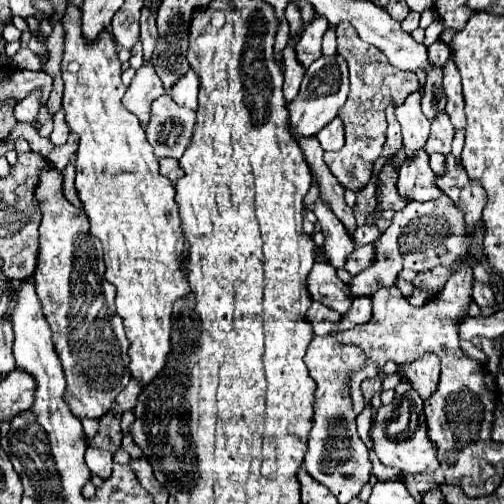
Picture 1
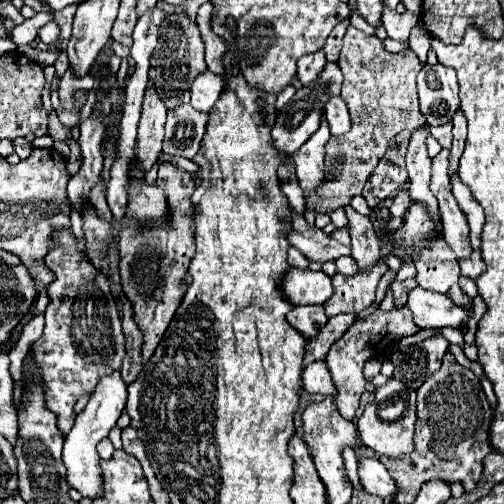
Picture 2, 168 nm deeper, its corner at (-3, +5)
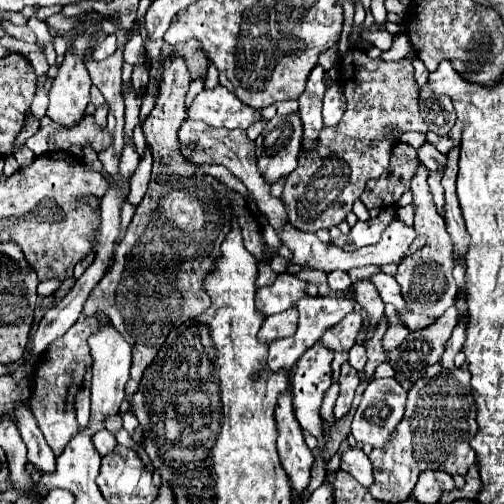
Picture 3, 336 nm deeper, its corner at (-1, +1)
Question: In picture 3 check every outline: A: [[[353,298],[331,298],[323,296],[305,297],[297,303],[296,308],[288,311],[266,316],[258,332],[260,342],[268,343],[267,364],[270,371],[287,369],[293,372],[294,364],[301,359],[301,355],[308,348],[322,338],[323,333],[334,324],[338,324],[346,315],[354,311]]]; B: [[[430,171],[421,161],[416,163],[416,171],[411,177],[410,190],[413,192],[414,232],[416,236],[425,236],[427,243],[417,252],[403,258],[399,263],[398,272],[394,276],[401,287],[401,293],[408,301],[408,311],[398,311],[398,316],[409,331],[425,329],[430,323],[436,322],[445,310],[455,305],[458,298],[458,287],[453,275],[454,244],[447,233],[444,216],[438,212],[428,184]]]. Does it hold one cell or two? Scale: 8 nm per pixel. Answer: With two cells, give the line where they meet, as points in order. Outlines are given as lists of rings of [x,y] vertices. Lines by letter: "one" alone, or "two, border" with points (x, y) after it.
A: two, border (296, 306), (298, 315), (296, 330), (291, 335), (272, 339), (268, 343)
B: one

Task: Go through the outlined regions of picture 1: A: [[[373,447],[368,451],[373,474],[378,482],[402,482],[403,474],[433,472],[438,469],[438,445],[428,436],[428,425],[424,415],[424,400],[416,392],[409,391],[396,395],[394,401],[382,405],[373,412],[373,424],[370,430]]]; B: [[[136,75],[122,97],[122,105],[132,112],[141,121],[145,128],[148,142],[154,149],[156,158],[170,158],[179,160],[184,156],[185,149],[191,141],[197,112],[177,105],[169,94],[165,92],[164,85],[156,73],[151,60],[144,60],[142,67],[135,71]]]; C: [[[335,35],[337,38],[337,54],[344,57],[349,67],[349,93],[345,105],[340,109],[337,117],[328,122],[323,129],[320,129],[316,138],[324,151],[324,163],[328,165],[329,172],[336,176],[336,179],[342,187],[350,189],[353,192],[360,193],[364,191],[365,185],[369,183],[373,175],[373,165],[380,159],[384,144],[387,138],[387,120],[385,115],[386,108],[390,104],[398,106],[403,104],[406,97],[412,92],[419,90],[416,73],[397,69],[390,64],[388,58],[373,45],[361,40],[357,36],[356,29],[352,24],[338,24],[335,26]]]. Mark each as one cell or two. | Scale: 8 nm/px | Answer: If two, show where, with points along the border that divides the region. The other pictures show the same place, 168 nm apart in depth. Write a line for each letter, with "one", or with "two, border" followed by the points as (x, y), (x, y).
A: two, border (373, 447), (375, 455), (386, 466), (394, 468), (400, 475)
B: two, border (165, 94), (158, 96), (150, 104), (150, 115), (145, 128)
C: two, border (337, 116), (343, 125), (344, 142), (338, 150), (324, 152)

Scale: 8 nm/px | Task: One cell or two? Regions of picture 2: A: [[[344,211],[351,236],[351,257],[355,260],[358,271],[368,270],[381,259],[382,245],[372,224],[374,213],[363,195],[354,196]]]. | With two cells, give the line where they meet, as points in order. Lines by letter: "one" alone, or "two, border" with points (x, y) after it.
A: two, border (349, 205), (362, 215), (372, 218)

